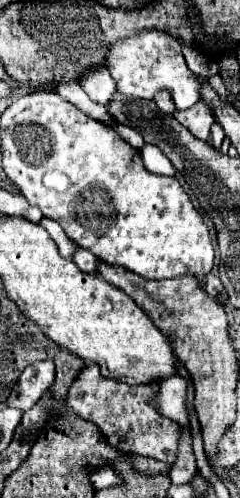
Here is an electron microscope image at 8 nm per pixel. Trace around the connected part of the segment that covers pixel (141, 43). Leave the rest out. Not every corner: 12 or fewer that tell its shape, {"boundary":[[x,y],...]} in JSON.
{"boundary":[[141,31],[109,47],[117,89],[167,91],[176,109],[201,99],[203,79],[179,41]]}

